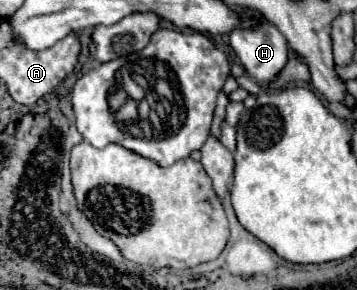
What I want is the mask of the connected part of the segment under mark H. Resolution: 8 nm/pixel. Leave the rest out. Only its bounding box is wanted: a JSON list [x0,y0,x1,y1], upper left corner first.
[230,20,288,88]

